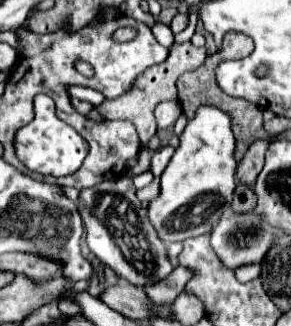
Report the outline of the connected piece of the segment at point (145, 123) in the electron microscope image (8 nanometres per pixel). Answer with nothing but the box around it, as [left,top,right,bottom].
[96,41,206,177]

